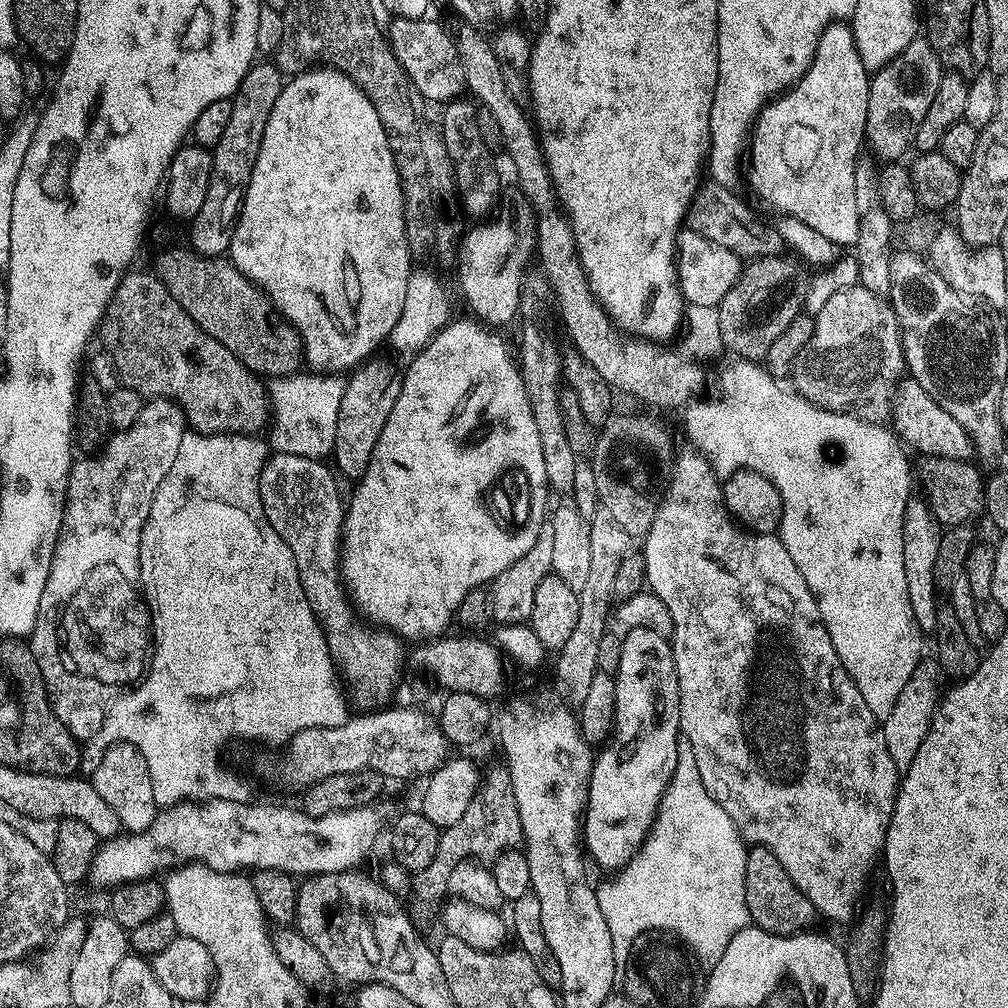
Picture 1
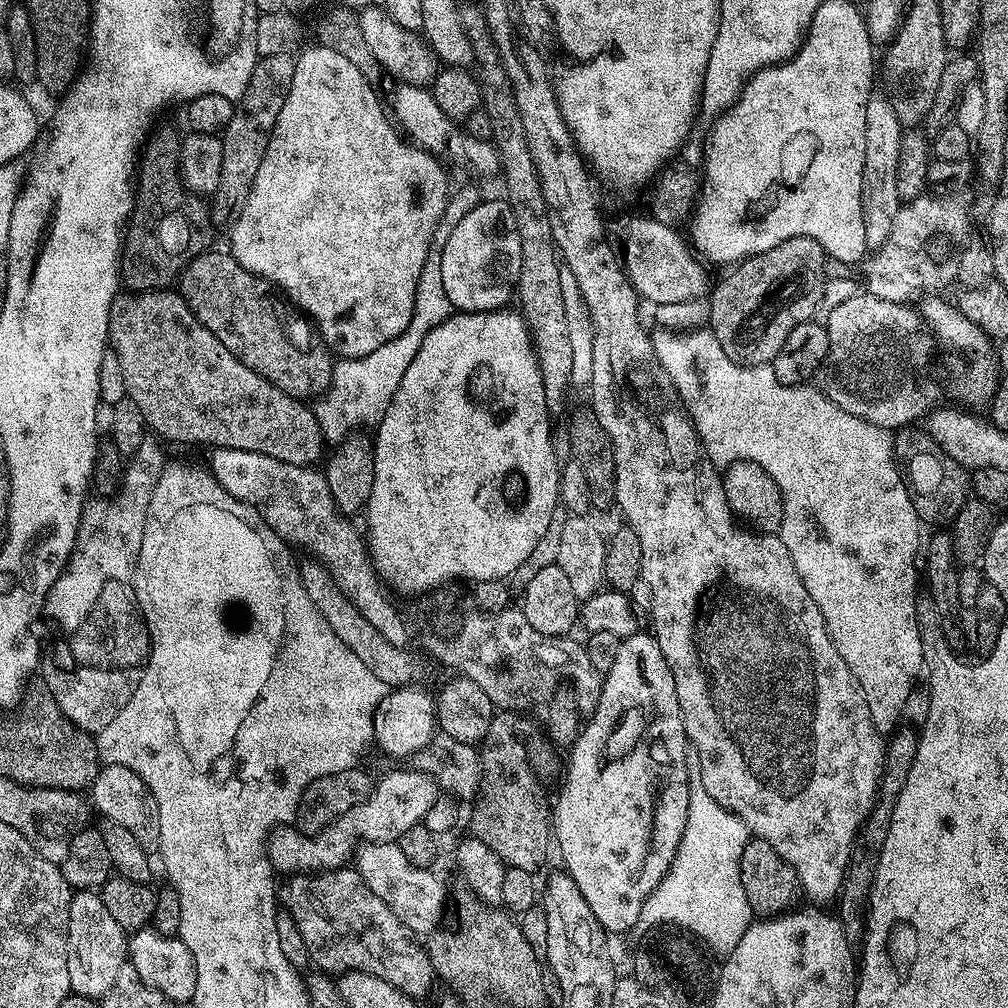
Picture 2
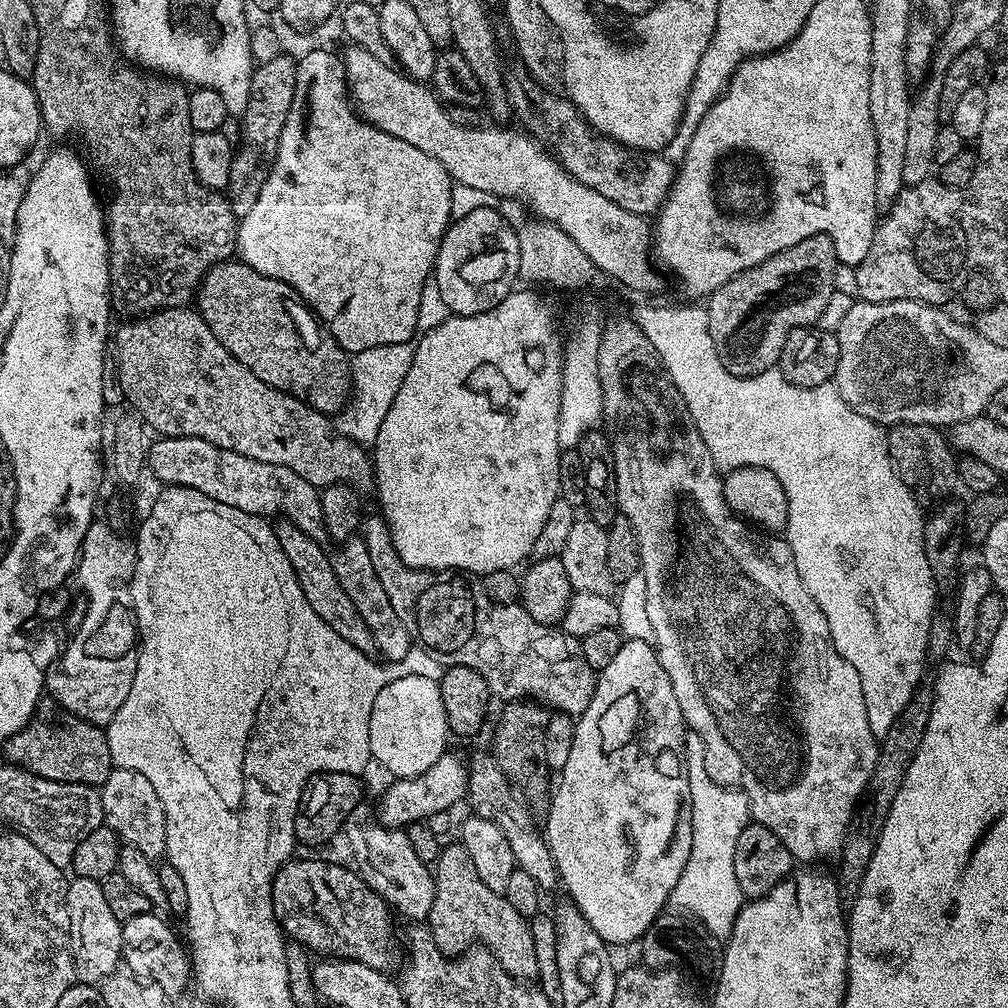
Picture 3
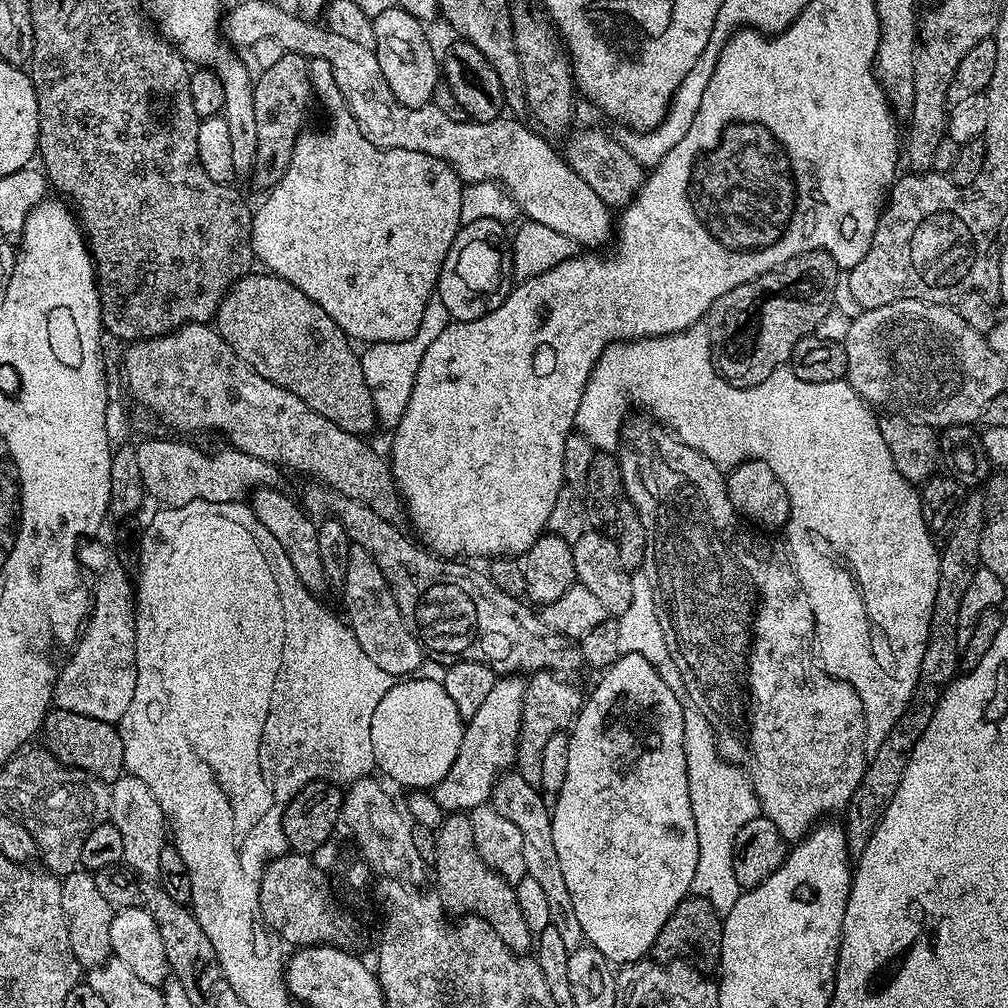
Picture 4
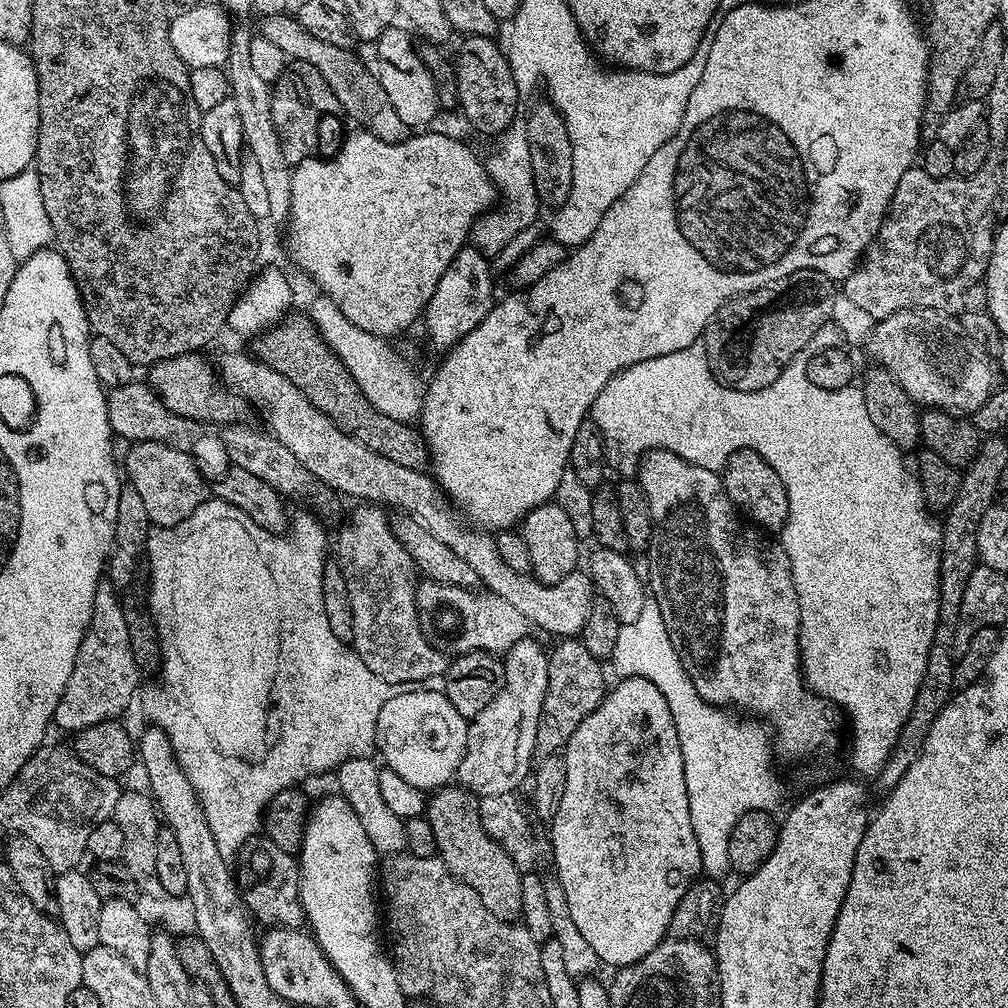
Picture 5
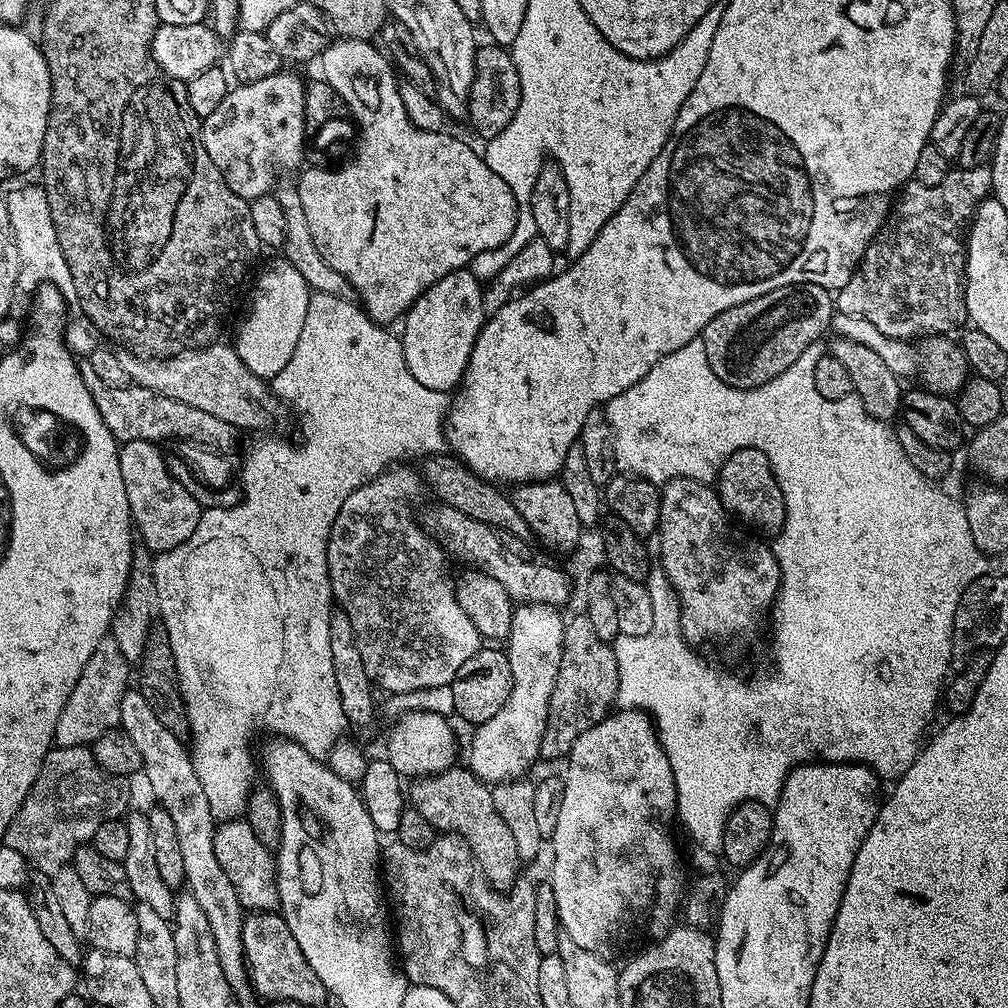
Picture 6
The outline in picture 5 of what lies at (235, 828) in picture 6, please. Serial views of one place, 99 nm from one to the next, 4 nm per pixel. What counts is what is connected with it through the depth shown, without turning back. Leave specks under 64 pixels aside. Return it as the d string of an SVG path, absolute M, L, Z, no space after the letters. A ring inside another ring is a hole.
M253 838L244 845L242 857L248 867L248 889L243 889L245 907L264 926L300 928L305 923L304 907L300 901L300 866L291 852L274 846L267 838Z

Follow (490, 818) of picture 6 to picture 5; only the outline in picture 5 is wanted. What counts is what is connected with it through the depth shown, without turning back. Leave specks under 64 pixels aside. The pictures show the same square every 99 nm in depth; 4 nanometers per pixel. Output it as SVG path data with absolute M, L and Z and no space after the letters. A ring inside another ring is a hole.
M445 786L431 793L426 804L426 815L430 826L434 826L434 842L440 859L446 862L446 866L452 871L452 875L466 886L470 886L482 898L482 906L490 910L499 920L510 920L513 922L521 919L522 910L522 874L514 866L510 854L486 834L480 817L480 802L478 797L468 791L467 788L459 786Z

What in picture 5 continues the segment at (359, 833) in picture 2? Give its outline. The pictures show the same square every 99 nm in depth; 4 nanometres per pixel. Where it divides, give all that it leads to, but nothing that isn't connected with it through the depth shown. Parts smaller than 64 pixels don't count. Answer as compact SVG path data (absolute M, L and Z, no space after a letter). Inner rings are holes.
M535 638L518 642L503 657L504 685L498 694L479 714L471 717L468 725L468 741L466 742L465 757L455 774L459 787L467 788L478 798L490 794L513 794L520 783L529 779L534 768L536 756L536 735L540 725L542 706L548 689L548 652Z

